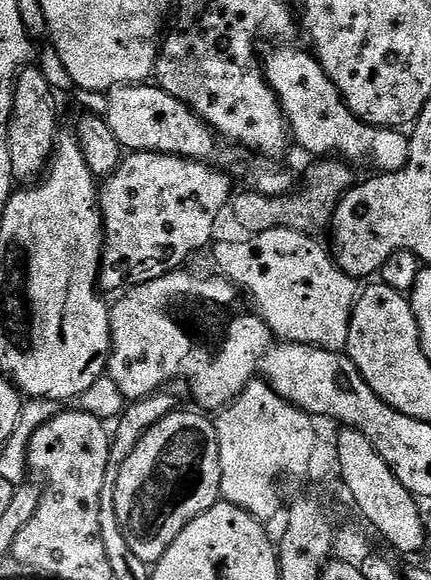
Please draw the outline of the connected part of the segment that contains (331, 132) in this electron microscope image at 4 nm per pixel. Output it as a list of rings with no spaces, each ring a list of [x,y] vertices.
[[[283,42],[262,53],[261,67],[267,84],[279,99],[289,136],[315,158],[338,158],[352,165],[368,164],[376,173],[396,172],[409,162],[411,142],[406,131],[397,128],[374,128],[357,119],[339,95],[337,86],[325,74],[310,51],[290,48]]]

